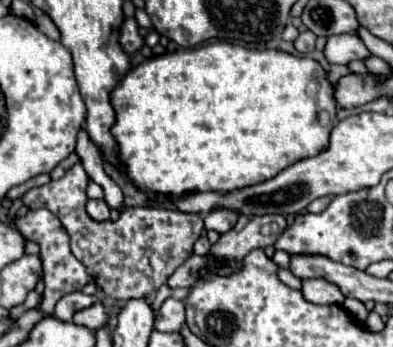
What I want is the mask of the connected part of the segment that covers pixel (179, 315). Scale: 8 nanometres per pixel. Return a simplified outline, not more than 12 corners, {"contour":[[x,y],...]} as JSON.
{"contour":[[169,297],[155,315],[157,331],[185,325],[183,301]]}

